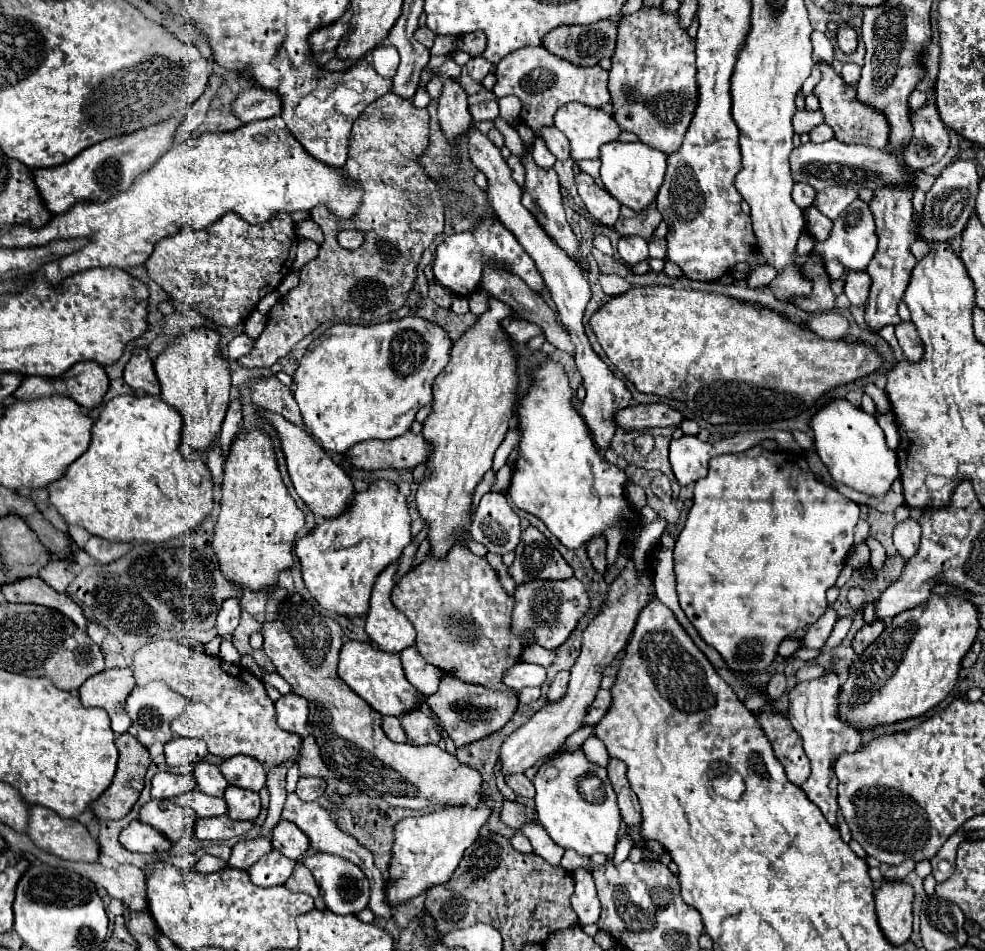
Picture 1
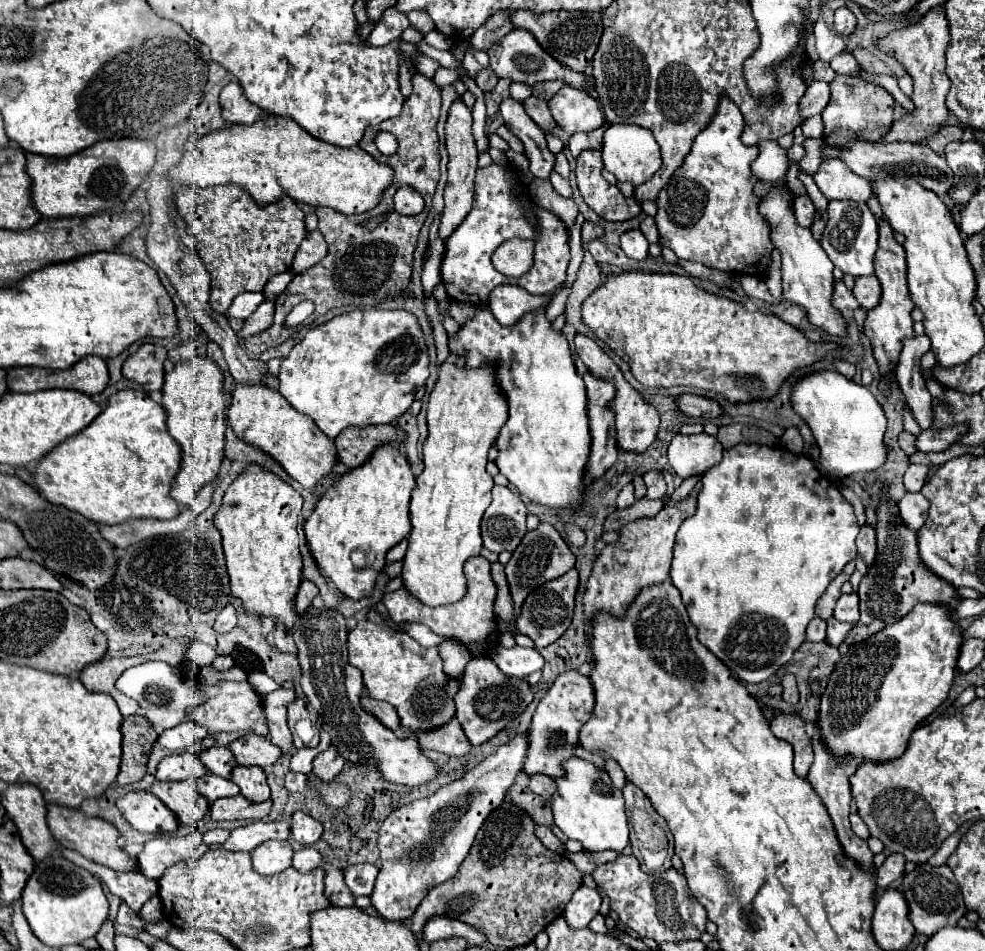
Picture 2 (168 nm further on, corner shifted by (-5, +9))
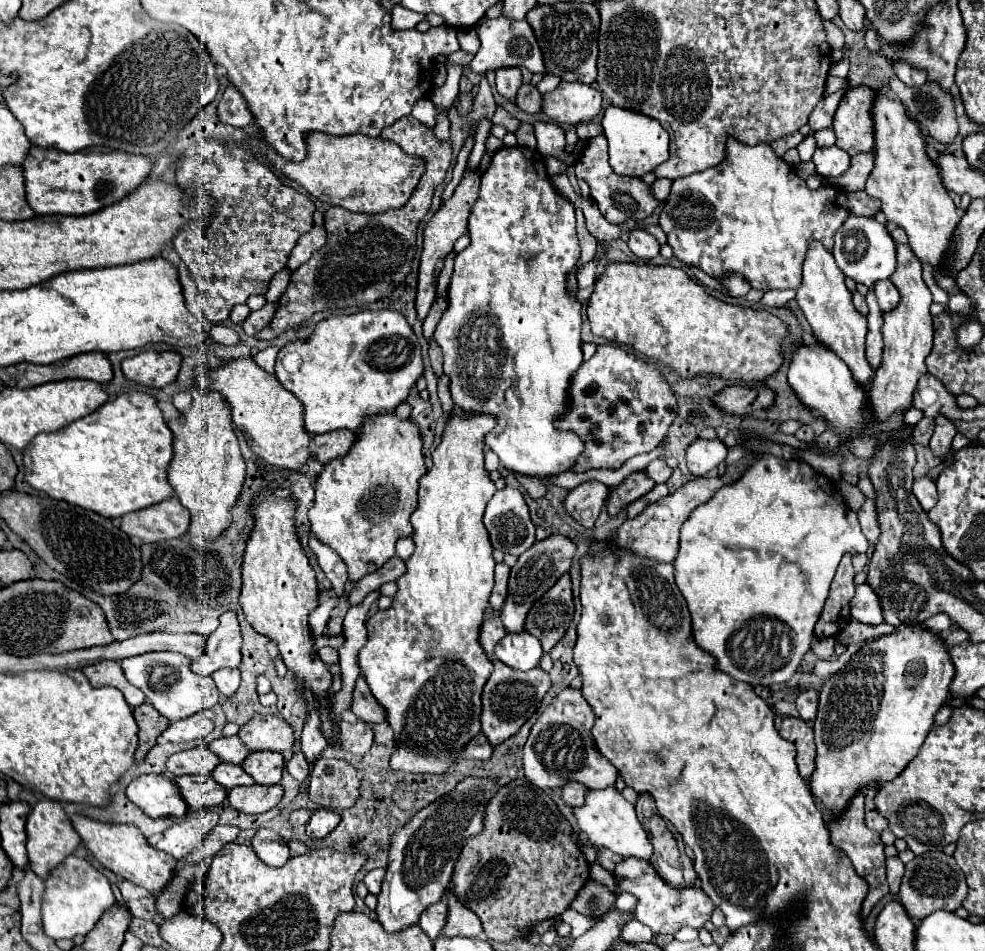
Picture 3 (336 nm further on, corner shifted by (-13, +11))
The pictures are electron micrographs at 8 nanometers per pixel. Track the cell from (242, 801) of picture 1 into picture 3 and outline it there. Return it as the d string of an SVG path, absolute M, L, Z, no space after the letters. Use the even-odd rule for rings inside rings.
M256 751L244 759L242 769L250 773L258 785L278 785L284 769L284 757L276 751Z

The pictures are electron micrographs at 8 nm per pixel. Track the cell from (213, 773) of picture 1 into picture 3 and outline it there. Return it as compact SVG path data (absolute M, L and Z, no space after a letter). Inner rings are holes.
M234 735L234 737L220 737L220 739L212 741L208 747L210 747L212 753L216 753L220 757L220 761L234 763L234 765L240 765L250 753L246 749L246 745L238 739L238 735Z

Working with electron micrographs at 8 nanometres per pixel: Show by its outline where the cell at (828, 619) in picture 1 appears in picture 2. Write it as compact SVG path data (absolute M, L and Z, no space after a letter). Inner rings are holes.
M850 593L850 595L842 595L836 603L834 609L834 617L838 621L846 621L846 623L858 623L860 621L860 609L858 609L858 595Z

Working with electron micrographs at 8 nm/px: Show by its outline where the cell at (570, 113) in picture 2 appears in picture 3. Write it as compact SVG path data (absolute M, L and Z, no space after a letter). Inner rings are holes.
M560 83L552 93L544 95L542 113L554 123L580 125L592 121L602 111L602 95L592 85L584 83Z

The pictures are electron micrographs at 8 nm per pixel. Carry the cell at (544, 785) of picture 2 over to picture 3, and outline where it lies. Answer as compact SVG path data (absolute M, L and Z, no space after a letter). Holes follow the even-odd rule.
M566 783L566 787L562 787L562 801L570 807L582 805L584 795L586 795L586 787L580 783Z

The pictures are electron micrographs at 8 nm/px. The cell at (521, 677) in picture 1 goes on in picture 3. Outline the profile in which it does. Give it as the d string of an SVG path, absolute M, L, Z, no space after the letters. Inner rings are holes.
M530 633L506 635L496 645L496 659L518 671L530 671L538 667L542 655L544 655L542 645Z

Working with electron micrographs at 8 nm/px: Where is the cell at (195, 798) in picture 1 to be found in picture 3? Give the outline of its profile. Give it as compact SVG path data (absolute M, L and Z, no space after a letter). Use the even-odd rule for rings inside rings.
M220 763L212 771L212 777L224 789L232 789L232 787L238 787L238 785L252 785L254 783L254 779L250 775L246 775L240 765L232 765L232 763Z

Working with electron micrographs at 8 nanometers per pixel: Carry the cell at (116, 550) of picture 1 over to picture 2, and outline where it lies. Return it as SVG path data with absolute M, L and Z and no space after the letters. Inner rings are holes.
M216 483L206 487L198 499L192 503L190 509L182 509L174 519L134 519L134 521L126 521L120 525L100 525L100 533L102 537L106 537L114 547L130 547L134 543L140 543L148 537L156 537L156 535L170 535L170 533L180 533L184 529L190 527L190 521L202 513L208 505L210 505L210 497L216 489Z

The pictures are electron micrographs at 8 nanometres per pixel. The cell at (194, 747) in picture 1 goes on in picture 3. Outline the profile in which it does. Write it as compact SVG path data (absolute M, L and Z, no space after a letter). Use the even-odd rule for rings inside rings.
M196 713L192 717L170 723L170 727L162 735L172 743L182 743L182 741L194 741L206 737L212 731L212 727L214 725L204 717L204 713Z

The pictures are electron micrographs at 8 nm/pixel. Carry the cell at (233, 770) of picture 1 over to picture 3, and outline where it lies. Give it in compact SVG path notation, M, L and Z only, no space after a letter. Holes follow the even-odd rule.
M254 715L240 731L238 737L248 747L250 753L254 751L278 751L282 755L292 755L294 735L290 725L282 717L264 717Z

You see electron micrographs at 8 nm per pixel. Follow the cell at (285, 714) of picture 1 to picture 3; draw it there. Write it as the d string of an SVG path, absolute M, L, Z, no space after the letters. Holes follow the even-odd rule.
M310 709L306 719L304 719L304 729L302 729L302 735L300 735L302 753L310 763L314 763L320 757L322 749L328 745L320 727L322 727L322 719L318 715L318 709Z

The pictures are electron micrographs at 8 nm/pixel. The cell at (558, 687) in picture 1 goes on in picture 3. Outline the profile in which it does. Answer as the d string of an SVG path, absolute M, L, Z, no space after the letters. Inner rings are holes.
M566 687L544 709L530 729L524 745L524 777L542 789L558 789L566 781L578 781L590 789L606 789L616 781L616 767L598 753L590 729L594 725L594 711L586 703L580 689Z

